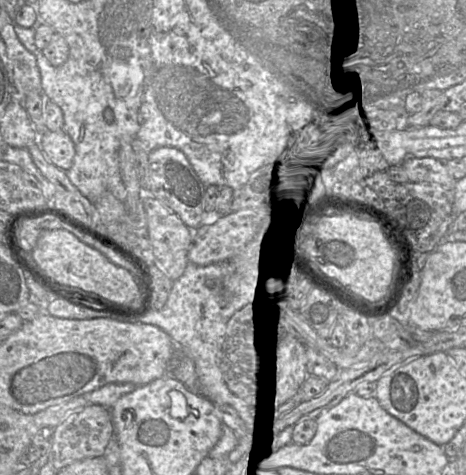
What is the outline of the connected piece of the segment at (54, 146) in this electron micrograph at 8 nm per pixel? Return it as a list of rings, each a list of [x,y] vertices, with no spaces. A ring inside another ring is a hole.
[[[64,131],[39,134],[39,146],[52,164],[65,171],[71,168],[75,146]]]

